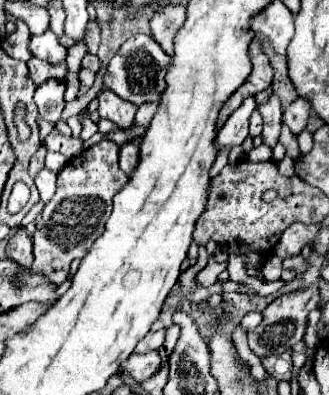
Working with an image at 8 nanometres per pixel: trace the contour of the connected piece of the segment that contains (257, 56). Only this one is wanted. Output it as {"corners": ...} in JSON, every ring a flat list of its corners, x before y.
{"corners":[[252,42,250,44,250,62,252,62,252,72,248,74,246,82,224,102,224,106,220,108,220,114,218,114,218,120,216,120,216,128,222,128,224,122,228,120,228,116,248,98,248,96,254,96,262,90,266,90,270,84,272,84,272,68,268,64,268,58,266,54,260,50,260,44,258,42]]}

